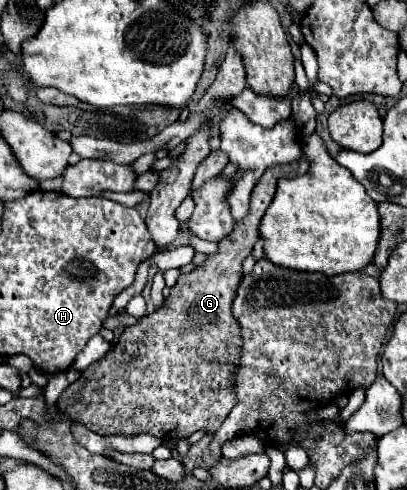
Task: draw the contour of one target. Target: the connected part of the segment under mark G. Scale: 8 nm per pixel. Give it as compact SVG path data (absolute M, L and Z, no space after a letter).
M302 156L294 164L270 166L252 190L250 214L242 222L236 222L232 236L218 244L218 252L208 254L204 264L198 266L196 270L178 276L178 282L170 290L170 296L164 298L162 308L140 318L134 326L124 328L114 350L110 350L102 360L90 364L82 372L82 376L60 394L58 408L66 412L72 420L82 422L86 428L100 436L152 434L160 440L172 440L202 430L214 434L230 414L232 404L236 404L236 398L232 396L230 390L232 372L236 370L236 360L240 358L242 336L240 326L236 324L236 320L232 320L232 296L236 294L236 284L240 284L242 262L246 256L250 256L252 246L258 240L258 226L274 198L276 182L280 178L294 178L306 172L308 172L306 156Z

